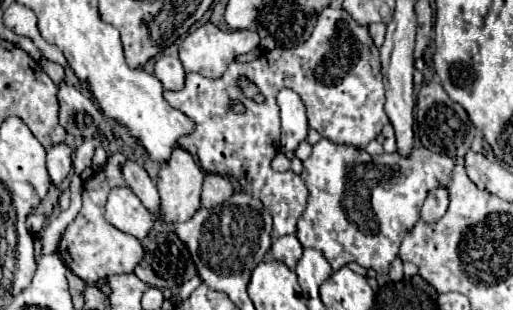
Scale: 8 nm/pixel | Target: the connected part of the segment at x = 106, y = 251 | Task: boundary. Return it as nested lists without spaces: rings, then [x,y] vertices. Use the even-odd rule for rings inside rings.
[[[112,153],[108,157],[108,163],[104,169],[98,169],[86,183],[84,183],[84,191],[82,191],[82,209],[78,213],[78,217],[66,227],[60,245],[58,245],[58,253],[64,259],[64,263],[86,283],[86,285],[98,285],[100,281],[112,277],[112,275],[120,275],[120,273],[134,273],[136,265],[142,261],[144,257],[144,249],[140,245],[140,241],[128,233],[118,231],[116,227],[112,227],[106,219],[104,219],[104,205],[106,205],[106,197],[110,193],[110,189],[114,187],[122,187],[126,185],[122,173],[120,173],[120,165],[126,161],[126,157],[122,153]]]

